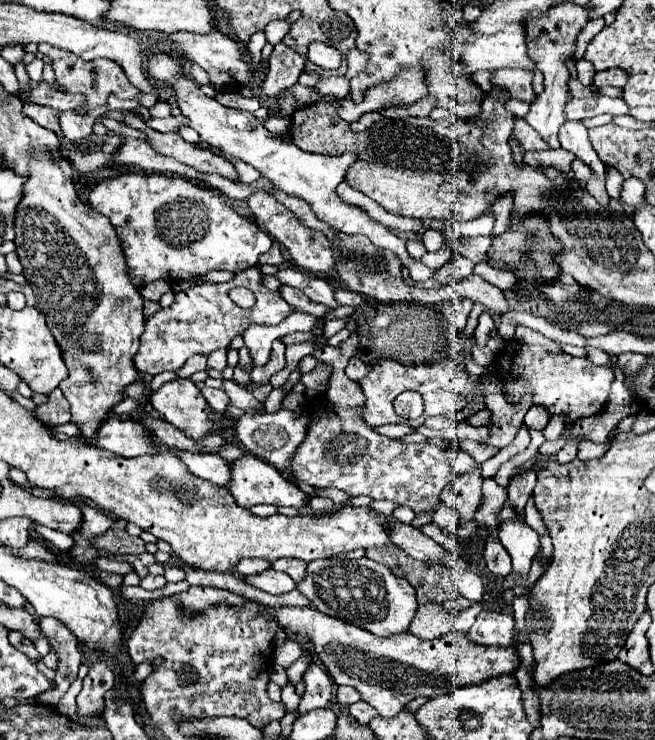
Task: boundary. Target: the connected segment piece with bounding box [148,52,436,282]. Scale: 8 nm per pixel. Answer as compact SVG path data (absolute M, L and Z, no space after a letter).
M164 52L148 54L148 74L154 80L158 80L160 84L170 84L174 88L182 114L190 118L190 126L200 134L202 142L216 148L224 156L232 156L236 160L242 160L242 162L254 166L264 178L268 178L274 184L276 190L306 200L312 206L312 212L320 220L324 220L332 230L344 232L344 234L364 234L372 240L374 246L384 248L384 250L392 250L400 258L402 266L408 268L412 280L424 282L424 280L430 280L436 276L434 268L428 268L422 260L414 260L406 252L406 242L398 234L394 234L388 226L370 218L364 208L354 206L336 194L338 184L342 184L346 180L348 168L358 160L358 156L354 152L344 152L342 156L322 156L322 154L308 154L308 152L300 150L292 142L292 138L282 138L282 136L276 136L270 130L266 130L258 122L258 118L254 118L254 114L244 112L244 110L236 110L236 108L226 108L226 106L218 104L214 98L204 96L200 92L200 88L196 86L196 82L184 74L184 68L174 54L164 54Z

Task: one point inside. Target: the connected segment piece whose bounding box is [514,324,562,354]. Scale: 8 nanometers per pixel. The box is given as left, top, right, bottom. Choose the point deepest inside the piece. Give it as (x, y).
(524, 335)

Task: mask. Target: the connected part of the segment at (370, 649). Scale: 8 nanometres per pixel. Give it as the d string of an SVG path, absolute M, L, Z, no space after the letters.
M260 604L262 616L274 620L288 634L304 636L314 644L314 652L324 664L326 672L338 686L352 686L360 692L362 700L368 702L382 716L396 716L416 696L436 698L466 684L480 684L498 674L512 674L520 666L516 650L510 648L478 648L466 640L466 632L450 632L438 640L418 640L410 632L398 636L380 638L348 622L330 618L316 608L298 606L264 606Z

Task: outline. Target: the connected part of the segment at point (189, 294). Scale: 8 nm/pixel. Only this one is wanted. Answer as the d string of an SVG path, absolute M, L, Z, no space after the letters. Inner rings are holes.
M260 268L242 270L236 274L232 282L224 284L200 284L186 292L178 292L174 304L168 308L160 308L156 314L146 318L146 330L140 336L140 348L134 356L134 366L138 372L148 372L152 376L164 370L180 370L184 362L194 354L210 354L218 348L228 348L230 340L238 336L246 328L246 324L266 324L274 326L282 322L292 308L278 296L278 292L270 292L260 284L262 272ZM236 286L246 286L254 292L256 304L252 308L240 308L228 298L228 290Z

